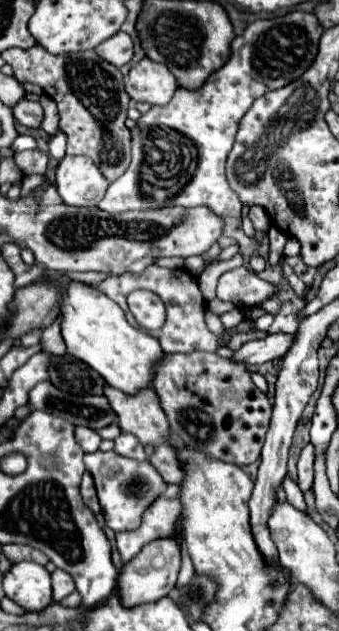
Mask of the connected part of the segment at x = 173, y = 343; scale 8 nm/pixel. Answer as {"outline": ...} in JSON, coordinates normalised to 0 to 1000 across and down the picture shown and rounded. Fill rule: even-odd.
{"outline":[[[442,422],[431,425],[431,431],[366,431],[366,437],[324,437],[307,447],[295,447],[289,460],[313,469],[324,469],[324,475],[348,479],[354,488],[372,491],[372,504],[378,504],[378,485],[372,485],[372,469],[395,460],[395,456],[437,456],[454,466],[466,466],[484,482],[490,482],[490,513],[472,523],[454,523],[454,536],[472,539],[472,548],[490,561],[519,561],[519,558],[572,558],[572,555],[596,555],[596,558],[637,558],[649,552],[637,532],[614,523],[602,498],[608,498],[608,479],[596,472],[593,461],[584,453],[578,437],[566,437],[549,428],[501,428],[501,425],[466,425],[466,422]]]}

